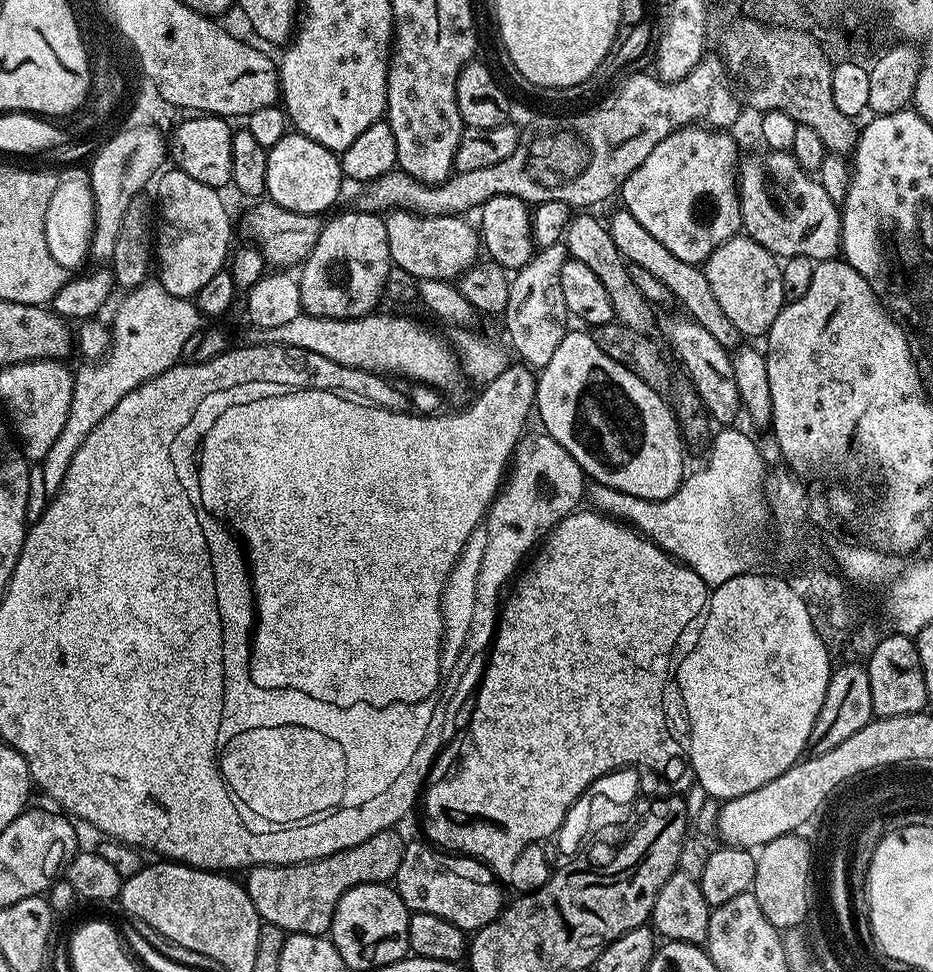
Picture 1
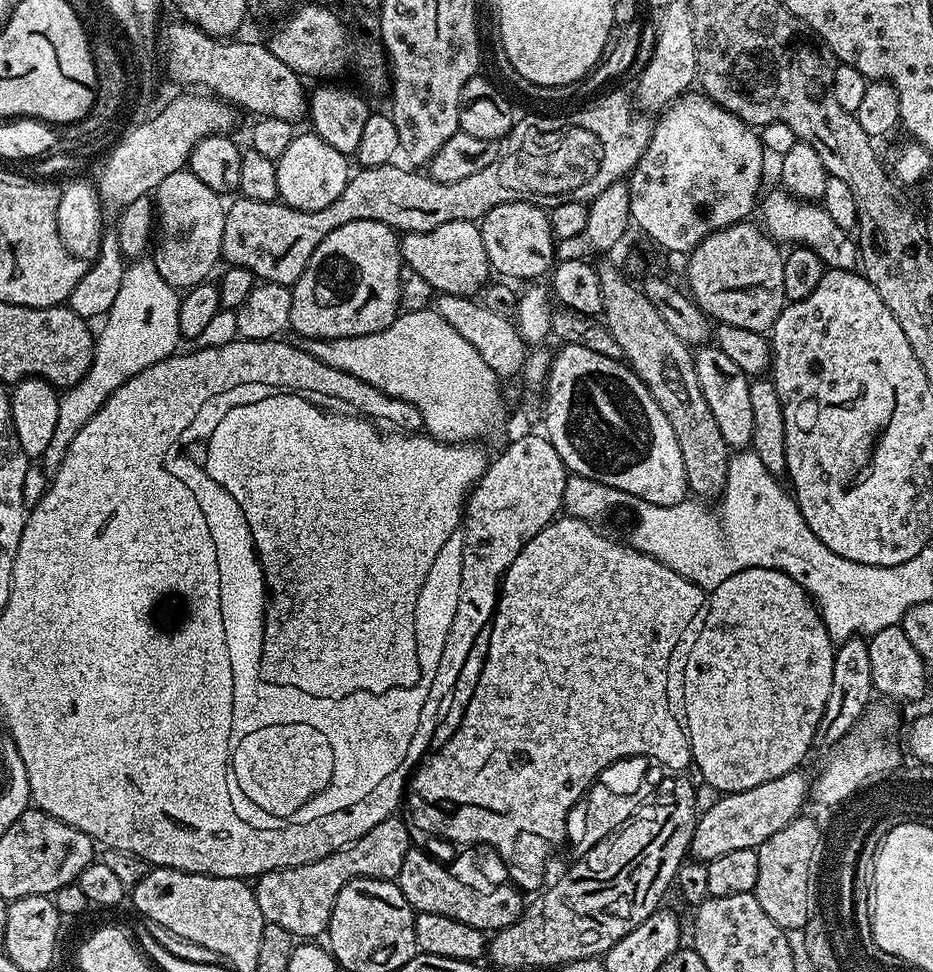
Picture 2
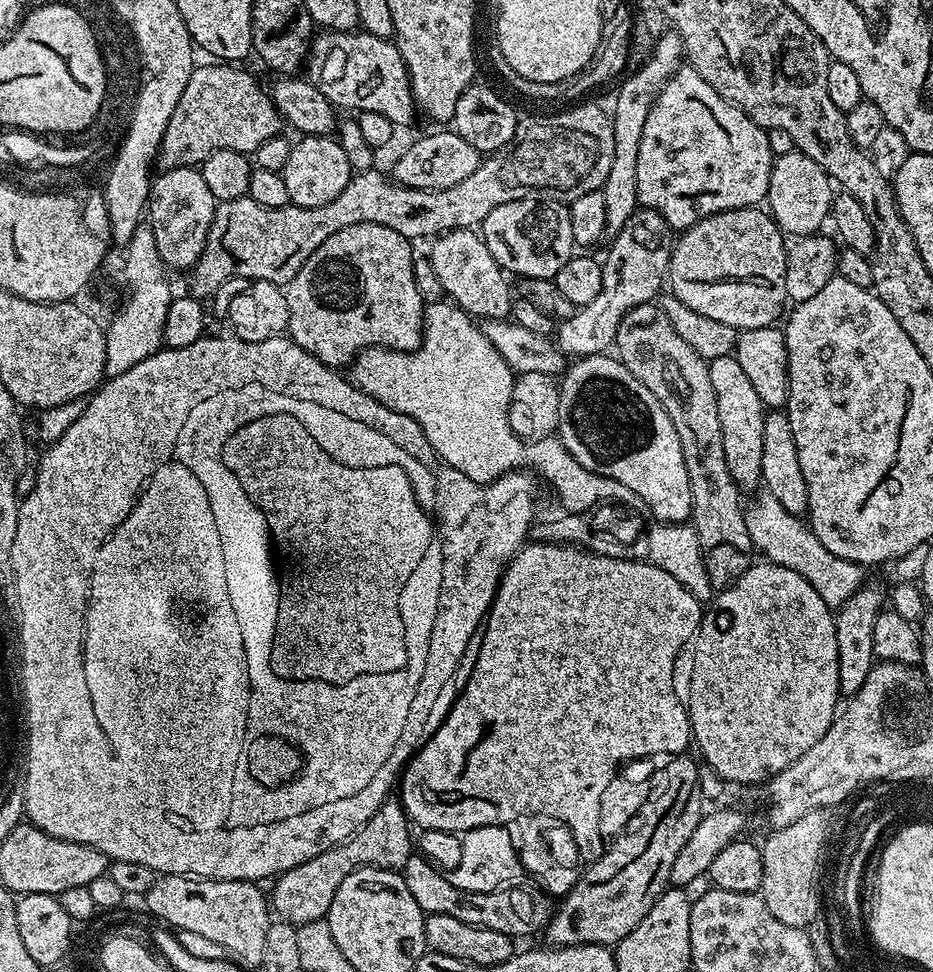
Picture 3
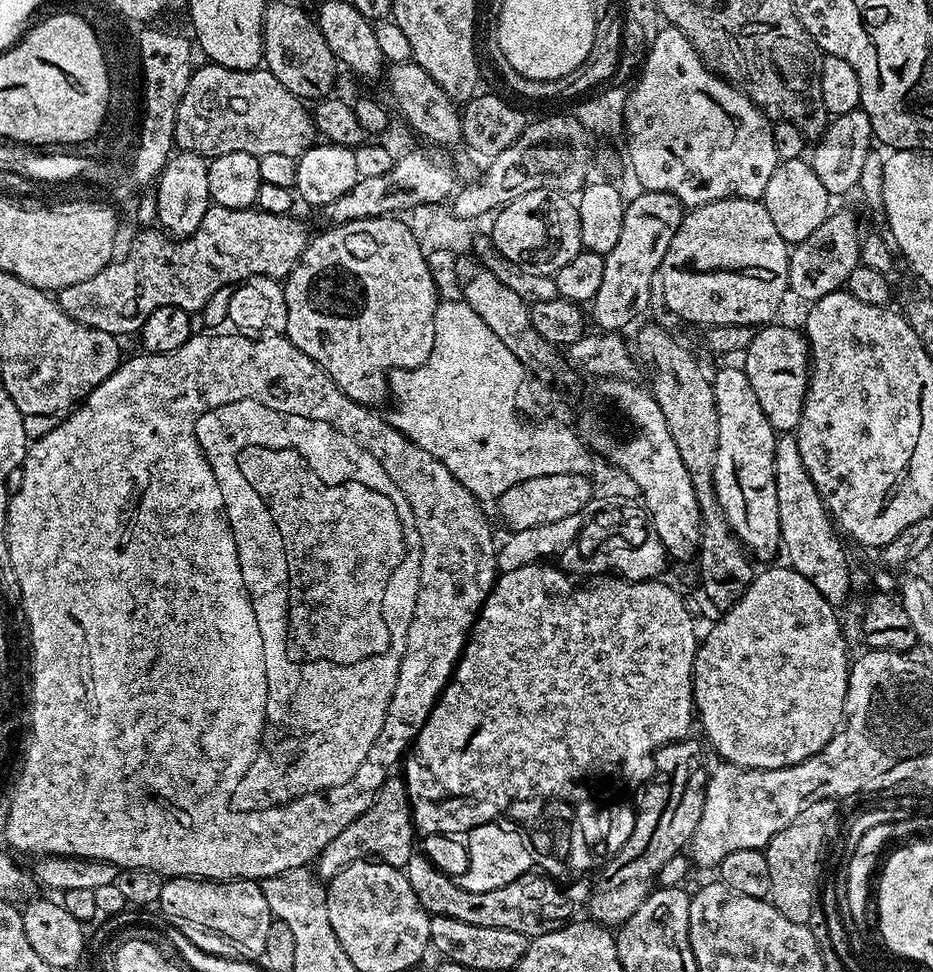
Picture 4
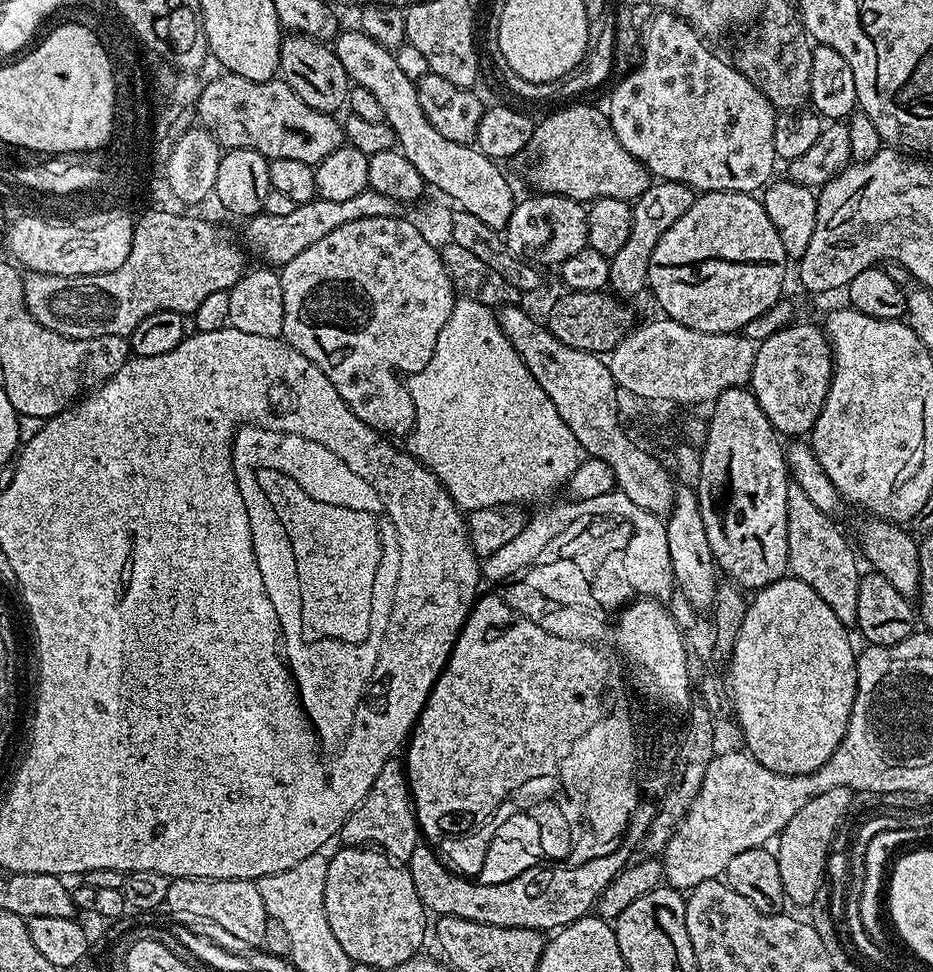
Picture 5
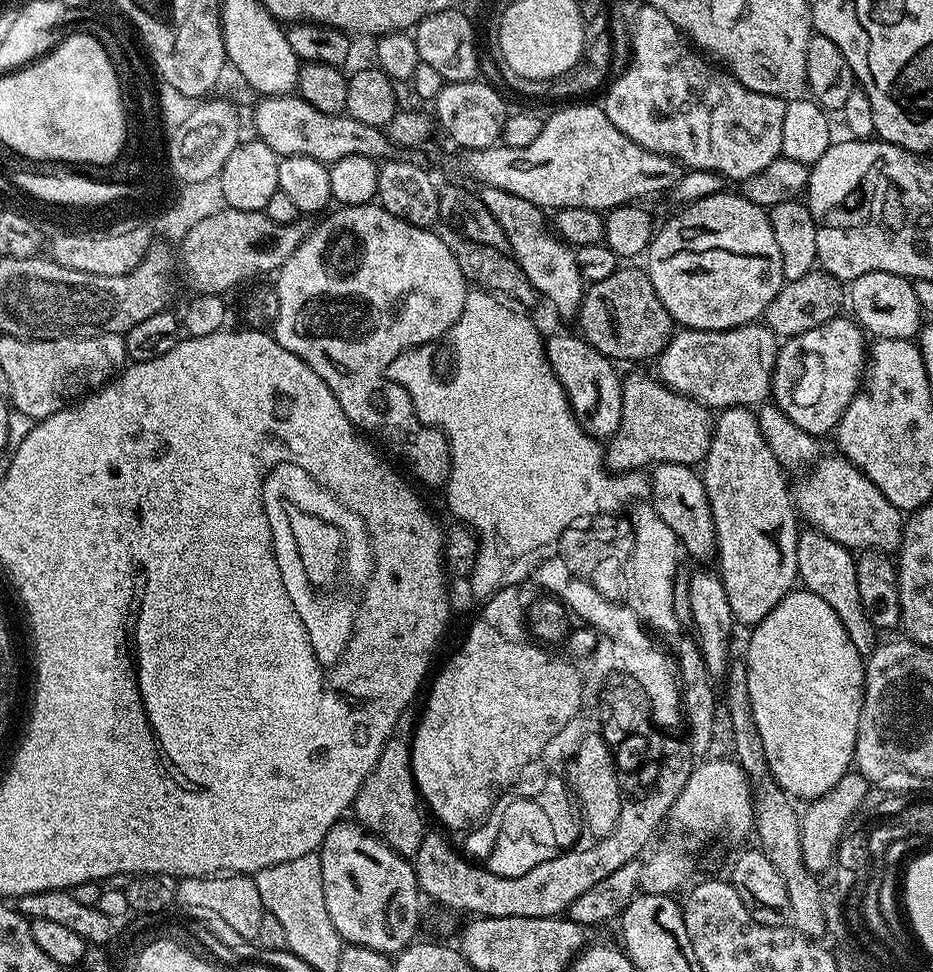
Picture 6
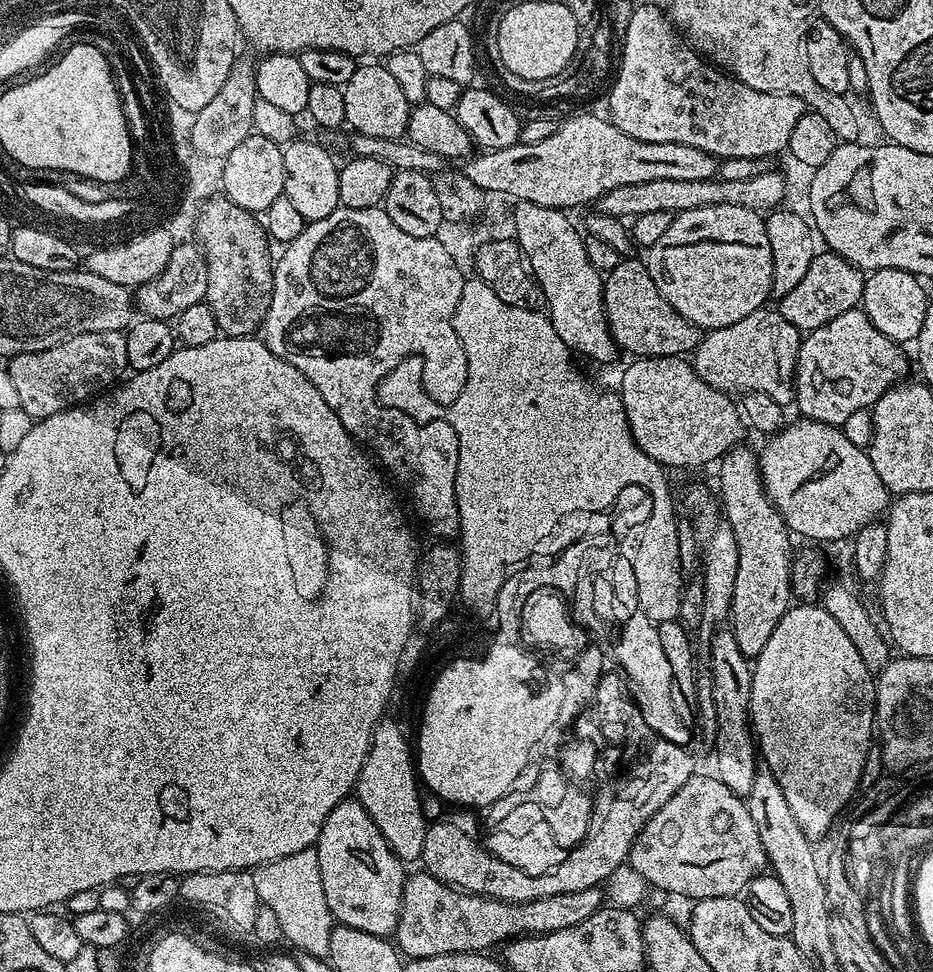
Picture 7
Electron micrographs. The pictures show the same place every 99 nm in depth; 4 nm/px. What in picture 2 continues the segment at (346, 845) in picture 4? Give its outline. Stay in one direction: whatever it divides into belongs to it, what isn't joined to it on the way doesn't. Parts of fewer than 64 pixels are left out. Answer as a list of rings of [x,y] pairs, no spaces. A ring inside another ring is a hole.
[[[396,814],[388,816],[378,822],[374,830],[366,830],[362,838],[326,858],[318,858],[297,868],[279,868],[259,877],[254,891],[258,910],[262,910],[265,921],[282,926],[282,930],[289,932],[293,938],[320,938],[327,933],[334,902],[346,882],[358,878],[395,881],[408,849],[414,844],[408,833],[409,825],[404,825],[398,817]]]

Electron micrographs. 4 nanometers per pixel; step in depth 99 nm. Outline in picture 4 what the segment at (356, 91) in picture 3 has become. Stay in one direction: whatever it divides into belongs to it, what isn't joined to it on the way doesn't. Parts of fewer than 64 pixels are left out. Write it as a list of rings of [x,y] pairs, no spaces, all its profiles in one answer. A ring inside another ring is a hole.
[[[414,62],[391,65],[386,72],[387,80],[388,92],[392,95],[392,100],[396,103],[401,118],[422,139],[429,140],[432,144],[457,143],[459,145],[461,143],[462,122],[460,117],[462,112],[457,101],[449,98],[446,90],[442,90],[442,86],[438,86],[438,82],[434,82],[434,78],[430,78],[426,70],[422,70],[422,66]]]

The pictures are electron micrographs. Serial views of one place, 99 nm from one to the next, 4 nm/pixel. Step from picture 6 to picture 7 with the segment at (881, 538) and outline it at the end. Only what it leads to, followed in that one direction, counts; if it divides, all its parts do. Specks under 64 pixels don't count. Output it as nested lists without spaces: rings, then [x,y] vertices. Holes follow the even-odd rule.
[[[796,418],[793,424],[785,423],[764,442],[764,449],[758,452],[760,481],[789,533],[808,540],[847,541],[862,526],[887,513],[890,493],[882,478],[878,478],[874,462],[839,427]]]

